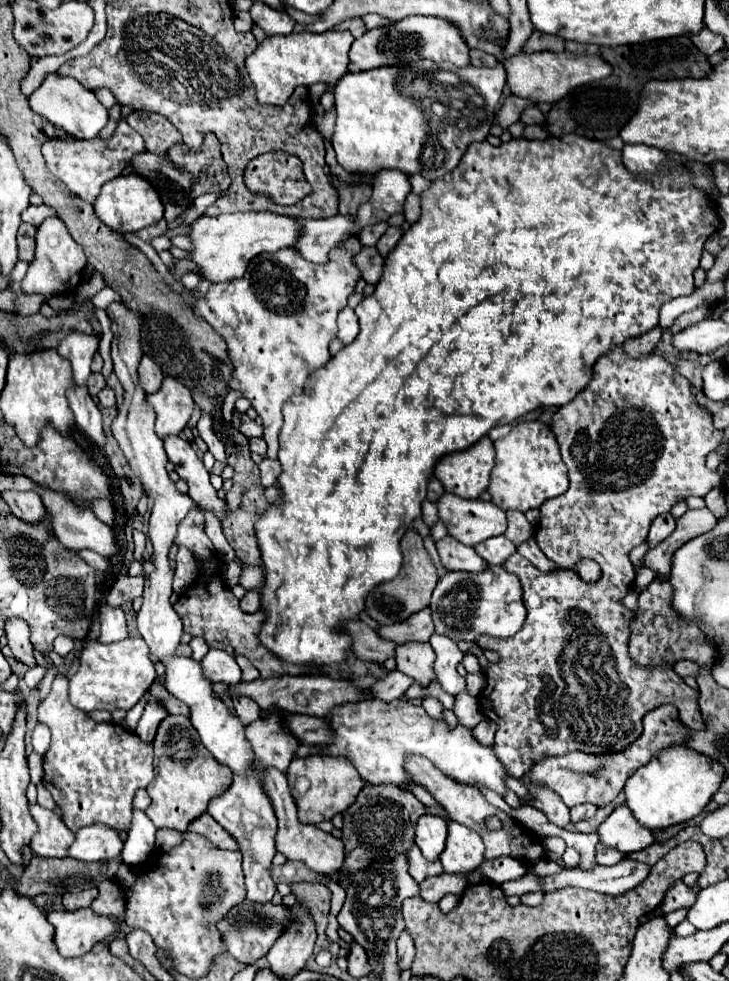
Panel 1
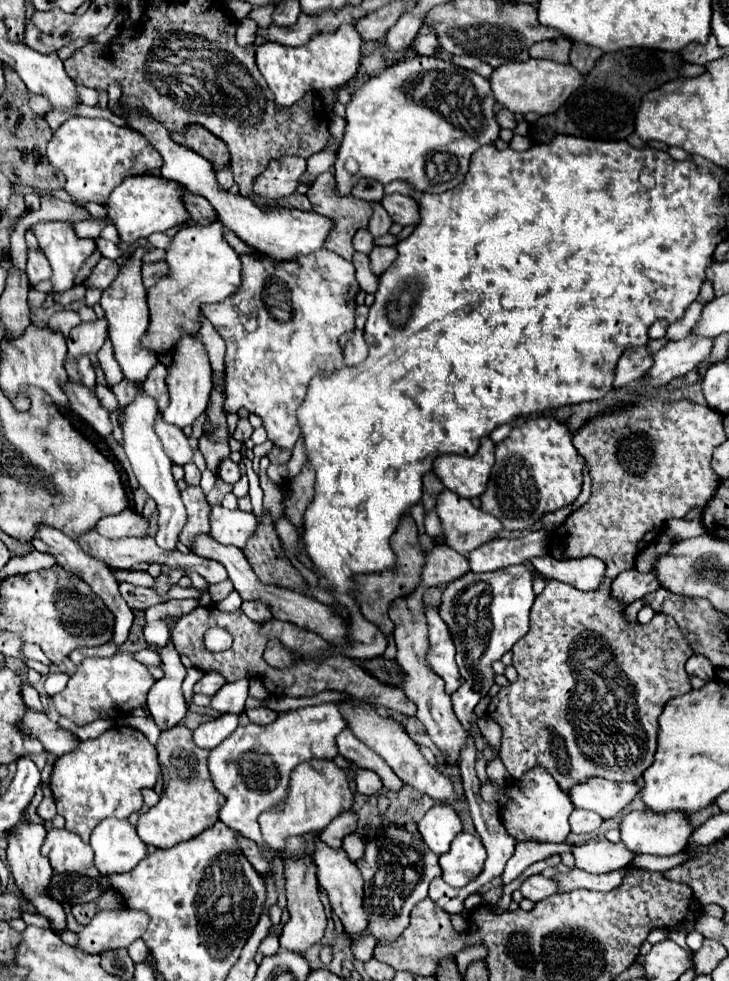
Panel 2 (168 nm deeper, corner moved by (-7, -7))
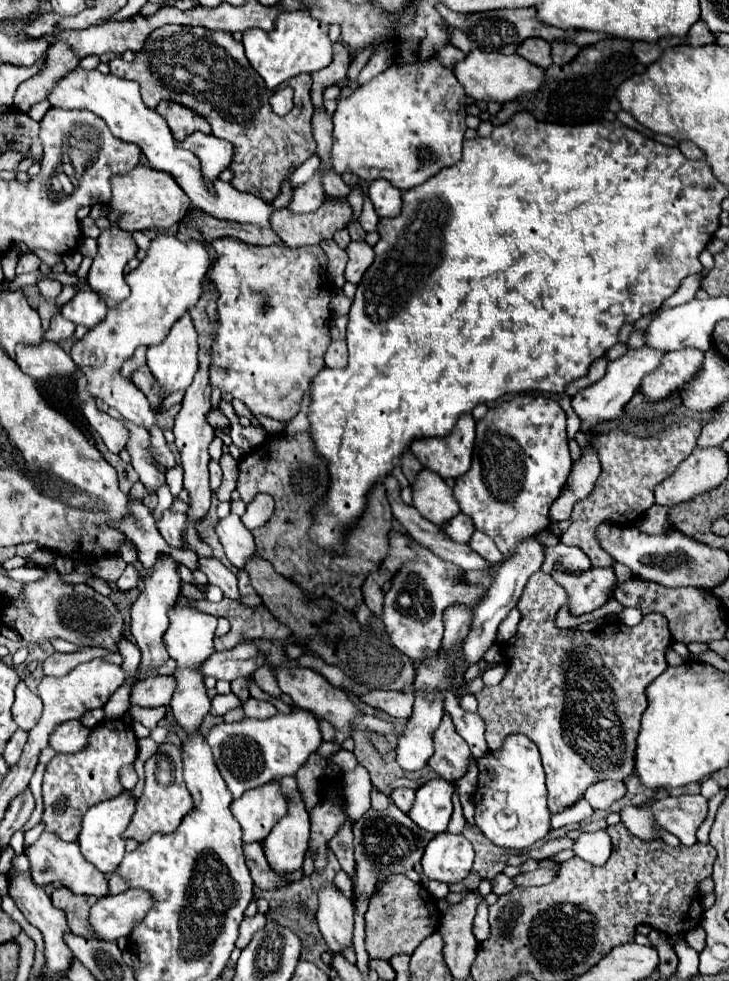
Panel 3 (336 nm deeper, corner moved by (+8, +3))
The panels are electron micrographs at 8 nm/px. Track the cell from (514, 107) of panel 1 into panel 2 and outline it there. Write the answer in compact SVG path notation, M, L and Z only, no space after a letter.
M500 110L498 114L496 114L496 122L500 124L500 128L514 128L516 126L516 120L514 120L514 114L510 112L510 110Z

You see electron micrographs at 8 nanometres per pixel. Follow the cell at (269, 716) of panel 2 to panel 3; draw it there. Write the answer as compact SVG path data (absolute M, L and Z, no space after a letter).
M249 698L249 700L243 704L243 712L245 712L245 716L261 718L261 720L263 720L263 718L271 718L273 714L277 714L277 708L275 708L271 702Z

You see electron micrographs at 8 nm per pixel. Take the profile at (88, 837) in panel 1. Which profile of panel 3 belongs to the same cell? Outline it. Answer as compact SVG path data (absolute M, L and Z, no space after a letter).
M123 792L119 798L111 798L105 800L97 806L91 806L85 814L83 814L83 822L81 822L81 832L79 832L79 846L83 856L93 862L103 874L109 874L117 868L117 864L121 862L123 854L125 854L125 840L123 840L123 832L131 820L135 812L135 800L129 796L129 792Z

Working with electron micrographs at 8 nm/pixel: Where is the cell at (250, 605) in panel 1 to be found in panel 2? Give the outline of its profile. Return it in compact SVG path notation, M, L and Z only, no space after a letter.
M242 602L242 612L254 622L268 622L272 620L272 612L264 602Z

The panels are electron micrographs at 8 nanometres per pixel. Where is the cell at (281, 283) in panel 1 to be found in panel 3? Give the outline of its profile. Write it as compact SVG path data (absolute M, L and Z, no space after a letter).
M219 238L211 244L215 248L215 252L219 254L217 258L217 266L213 266L209 270L209 278L213 288L219 292L219 300L217 300L217 314L219 314L219 326L217 326L217 340L213 344L213 360L211 360L211 386L219 388L219 392L229 392L233 394L233 398L241 400L253 414L261 414L267 418L275 418L279 422L289 422L301 406L301 398L309 388L311 378L325 368L323 362L323 354L331 342L329 336L329 322L331 322L331 312L329 312L329 302L331 302L331 290L333 284L327 278L327 264L329 260L325 258L321 246L303 246L303 248L289 248L285 244L273 244L273 246L251 246L245 244L241 240L233 240L233 238Z

